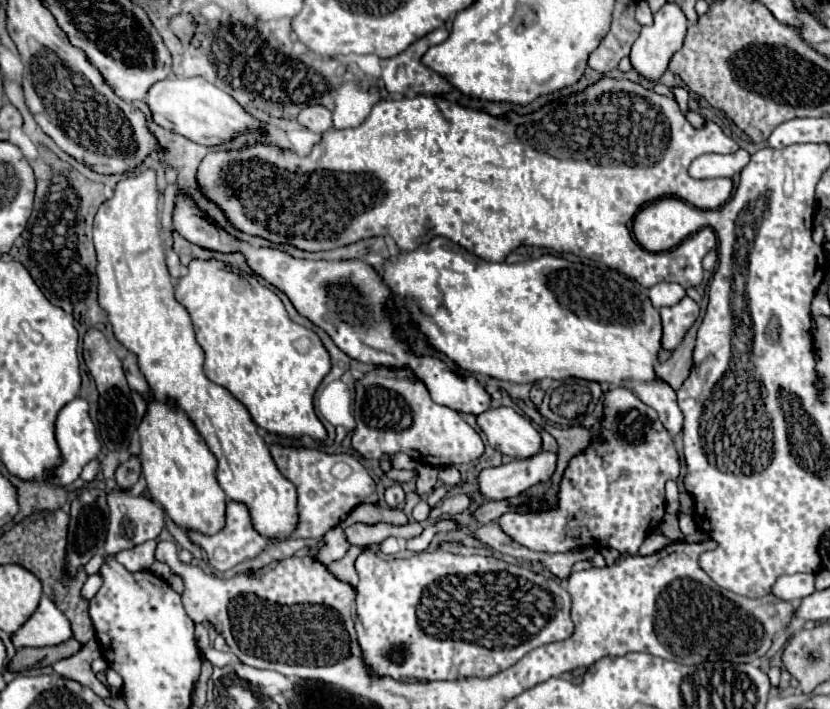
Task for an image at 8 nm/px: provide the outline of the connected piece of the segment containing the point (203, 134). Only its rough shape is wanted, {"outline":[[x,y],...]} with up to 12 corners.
{"outline":[[201,77],[149,89],[153,121],[199,145],[265,133]]}

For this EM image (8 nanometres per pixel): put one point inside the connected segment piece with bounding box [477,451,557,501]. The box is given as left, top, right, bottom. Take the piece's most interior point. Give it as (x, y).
(496, 483)

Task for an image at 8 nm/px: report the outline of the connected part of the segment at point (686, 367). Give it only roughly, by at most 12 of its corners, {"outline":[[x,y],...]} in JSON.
{"outline":[[699,321],[673,355],[655,367],[657,375],[679,389],[691,373]]}

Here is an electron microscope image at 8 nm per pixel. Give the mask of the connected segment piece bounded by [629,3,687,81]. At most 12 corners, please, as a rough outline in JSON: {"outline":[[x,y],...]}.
{"outline":[[677,3],[655,13],[631,49],[639,75],[657,81],[687,35]]}

